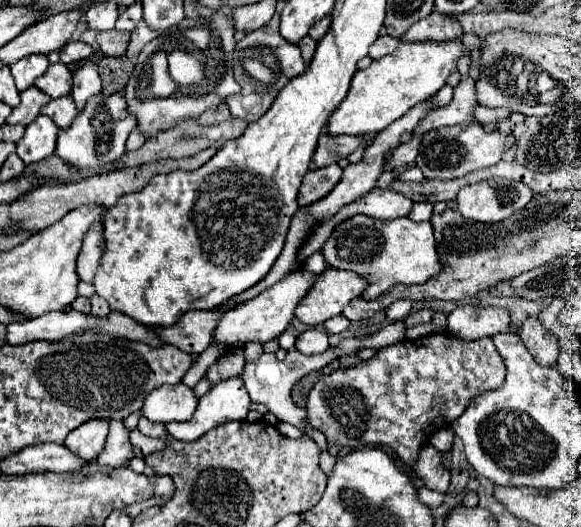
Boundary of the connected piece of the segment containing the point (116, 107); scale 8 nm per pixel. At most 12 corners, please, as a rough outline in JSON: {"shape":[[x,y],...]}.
{"shape":[[98,94],[58,132],[76,170],[126,152],[134,126],[122,94]]}

